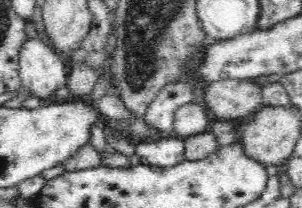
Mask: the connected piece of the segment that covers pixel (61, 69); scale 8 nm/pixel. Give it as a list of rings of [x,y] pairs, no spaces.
[[[31,34],[20,52],[21,86],[48,104],[57,89],[67,86],[65,65],[42,35]]]

